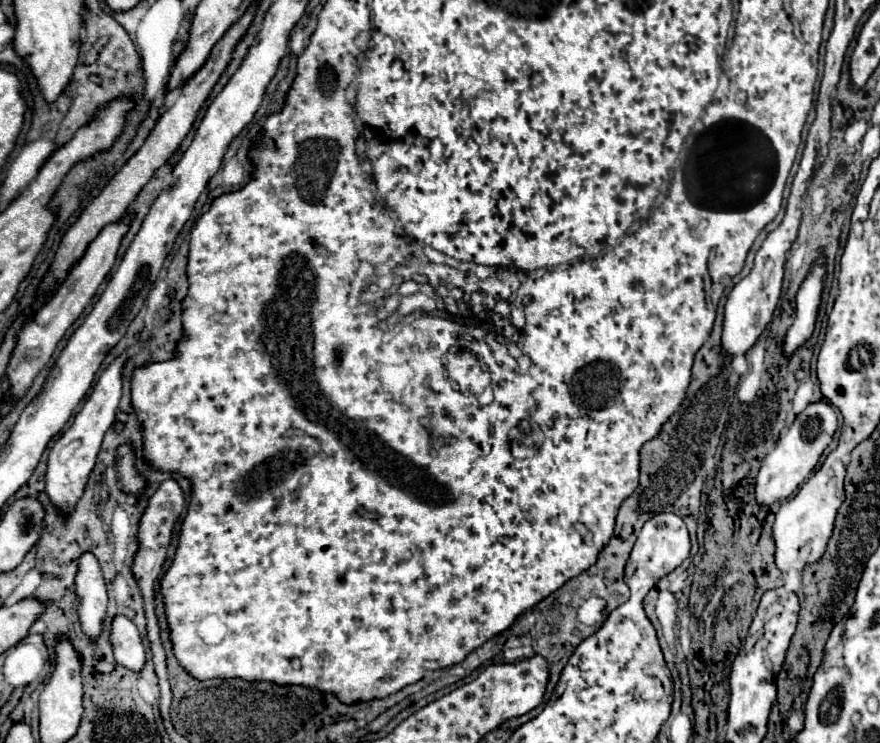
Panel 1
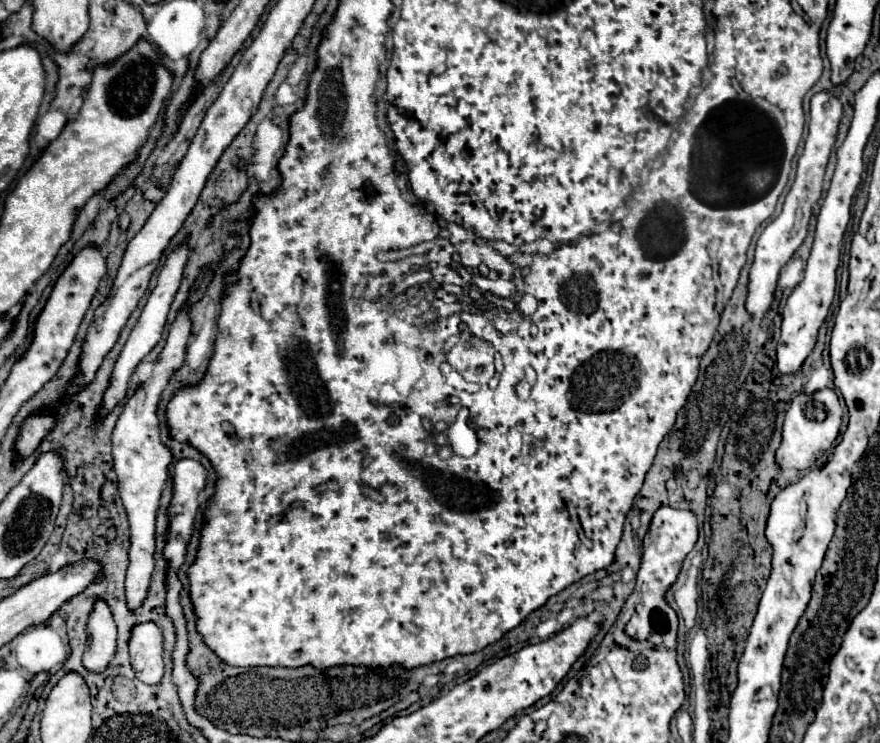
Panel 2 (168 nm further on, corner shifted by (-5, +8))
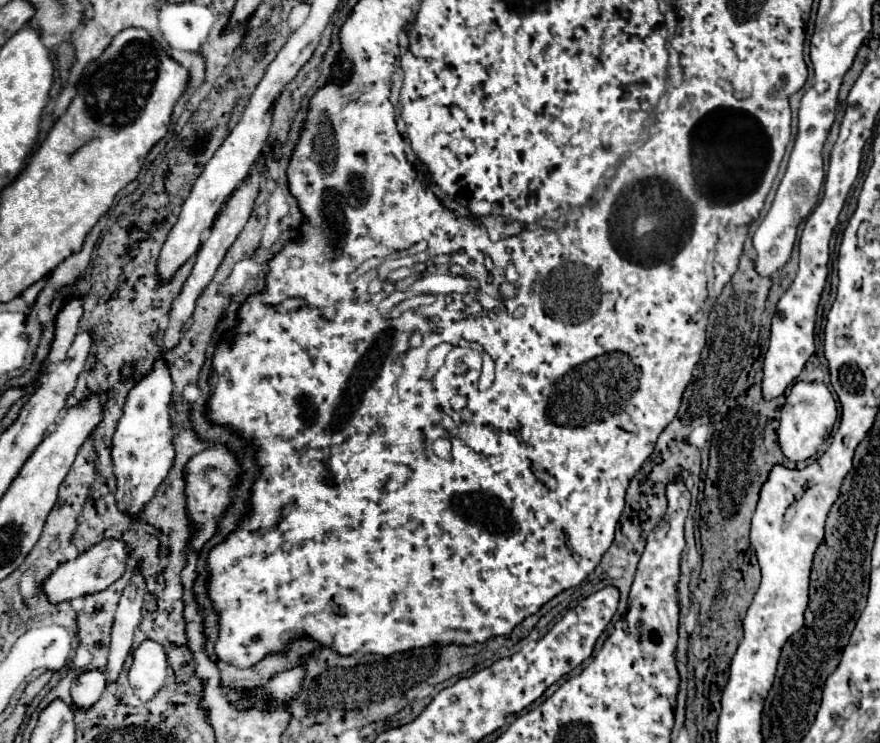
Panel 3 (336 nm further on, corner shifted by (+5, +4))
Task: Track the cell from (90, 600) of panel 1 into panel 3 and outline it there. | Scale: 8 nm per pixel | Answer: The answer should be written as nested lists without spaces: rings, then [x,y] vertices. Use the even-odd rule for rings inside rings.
[[[101,669],[85,671],[71,685],[71,699],[73,699],[71,707],[73,709],[91,709],[99,701],[103,689],[105,689],[103,671]]]

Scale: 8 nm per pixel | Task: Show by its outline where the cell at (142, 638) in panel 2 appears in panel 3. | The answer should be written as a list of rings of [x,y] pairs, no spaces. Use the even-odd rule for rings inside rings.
[[[143,641],[133,653],[129,683],[141,701],[149,701],[163,687],[167,677],[167,655],[155,641]]]

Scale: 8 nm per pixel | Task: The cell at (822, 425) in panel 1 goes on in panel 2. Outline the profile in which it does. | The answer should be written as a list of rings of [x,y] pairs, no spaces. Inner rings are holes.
[[[821,389],[815,391],[813,395],[797,395],[787,411],[785,423],[783,423],[783,439],[781,445],[775,453],[775,463],[779,465],[781,471],[787,469],[809,469],[815,465],[815,461],[827,451],[831,449],[833,441],[839,435],[839,427],[841,427],[841,417],[843,417],[843,409],[839,403],[839,397],[835,395],[833,389]],[[815,407],[825,407],[829,411],[825,421],[815,421],[813,419],[813,411]]]

